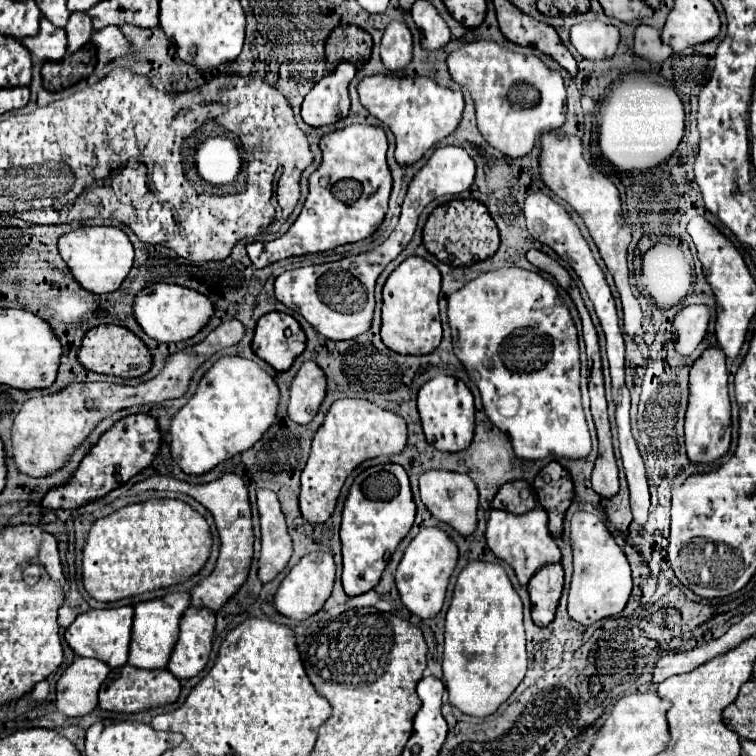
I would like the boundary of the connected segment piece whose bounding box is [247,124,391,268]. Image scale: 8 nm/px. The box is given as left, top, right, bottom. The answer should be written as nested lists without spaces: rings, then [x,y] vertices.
[[[353,124],[325,134],[319,148],[323,160],[309,178],[309,196],[293,226],[273,242],[247,244],[247,254],[257,268],[265,268],[289,256],[325,252],[341,244],[365,240],[383,222],[391,194],[391,172],[385,160],[387,138],[383,128]]]

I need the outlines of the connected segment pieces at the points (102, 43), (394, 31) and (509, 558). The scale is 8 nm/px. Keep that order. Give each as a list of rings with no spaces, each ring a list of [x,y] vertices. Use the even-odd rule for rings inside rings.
[[[107,26],[103,30],[93,32],[93,44],[97,48],[97,70],[101,70],[107,62],[121,58],[127,54],[127,40],[121,34],[119,26]]]
[[[391,22],[381,40],[381,60],[387,70],[403,70],[411,62],[413,40],[411,32],[403,22]]]
[[[537,506],[525,514],[511,514],[507,510],[491,510],[489,520],[487,520],[485,540],[487,540],[487,546],[491,548],[491,552],[497,558],[505,560],[515,570],[521,586],[525,586],[529,582],[529,578],[541,566],[561,560],[561,552],[547,528],[547,512],[543,512],[541,506]]]

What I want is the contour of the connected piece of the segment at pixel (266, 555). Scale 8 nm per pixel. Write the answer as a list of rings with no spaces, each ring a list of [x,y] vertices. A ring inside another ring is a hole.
[[[257,490],[257,508],[261,516],[259,580],[265,584],[273,580],[287,566],[293,548],[285,526],[285,516],[281,512],[275,492]]]

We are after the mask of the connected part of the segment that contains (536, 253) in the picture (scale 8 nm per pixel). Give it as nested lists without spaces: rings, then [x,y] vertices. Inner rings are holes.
[[[531,248],[525,256],[527,256],[527,260],[529,260],[535,268],[539,268],[539,270],[543,270],[543,272],[549,272],[549,274],[559,282],[559,286],[563,286],[563,288],[569,288],[569,286],[571,286],[571,276],[569,276],[569,272],[567,272],[557,260],[553,260],[551,256],[547,256],[547,254],[543,254],[541,250],[535,250],[535,248]]]

